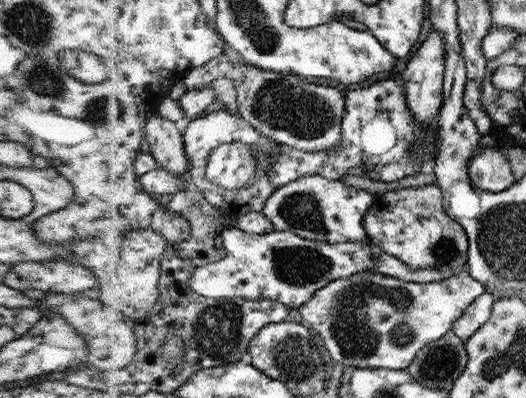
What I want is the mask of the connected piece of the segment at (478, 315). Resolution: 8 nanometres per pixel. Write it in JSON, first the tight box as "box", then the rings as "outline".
{"box":[454,293,496,340],"outline":[[[484,293],[476,298],[455,323],[454,334],[464,340],[470,339],[491,318],[491,310],[496,299],[496,295],[492,293]]]}

